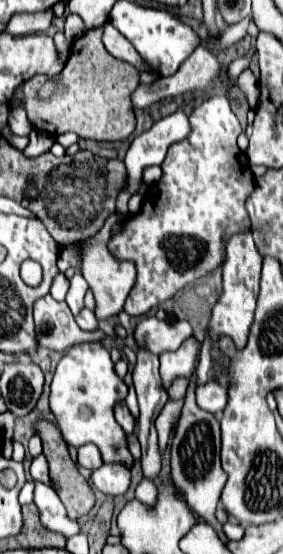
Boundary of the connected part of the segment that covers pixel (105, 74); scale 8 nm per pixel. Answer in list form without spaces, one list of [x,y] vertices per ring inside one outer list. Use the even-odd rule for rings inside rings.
[[[103,27],[89,29],[83,33],[71,47],[71,55],[61,73],[61,81],[65,83],[65,93],[55,95],[51,101],[39,101],[37,91],[47,81],[47,77],[39,75],[23,83],[19,89],[23,93],[23,107],[27,111],[27,119],[35,129],[45,133],[67,133],[75,131],[85,139],[105,139],[105,141],[123,141],[135,129],[135,111],[131,103],[131,95],[137,89],[139,71],[115,59],[103,45]]]

